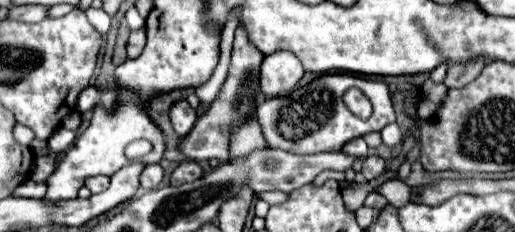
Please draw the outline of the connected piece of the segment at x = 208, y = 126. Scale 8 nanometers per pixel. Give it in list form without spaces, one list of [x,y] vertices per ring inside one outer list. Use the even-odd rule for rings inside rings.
[[[241,26],[235,30],[235,42],[233,42],[233,54],[229,64],[227,80],[217,96],[217,100],[207,108],[207,112],[195,122],[193,130],[181,138],[179,150],[187,160],[211,160],[217,158],[221,162],[227,162],[229,158],[229,128],[233,120],[237,120],[243,114],[249,114],[255,110],[255,106],[261,102],[261,90],[259,90],[259,64],[263,60],[263,54],[249,42],[249,36]]]

